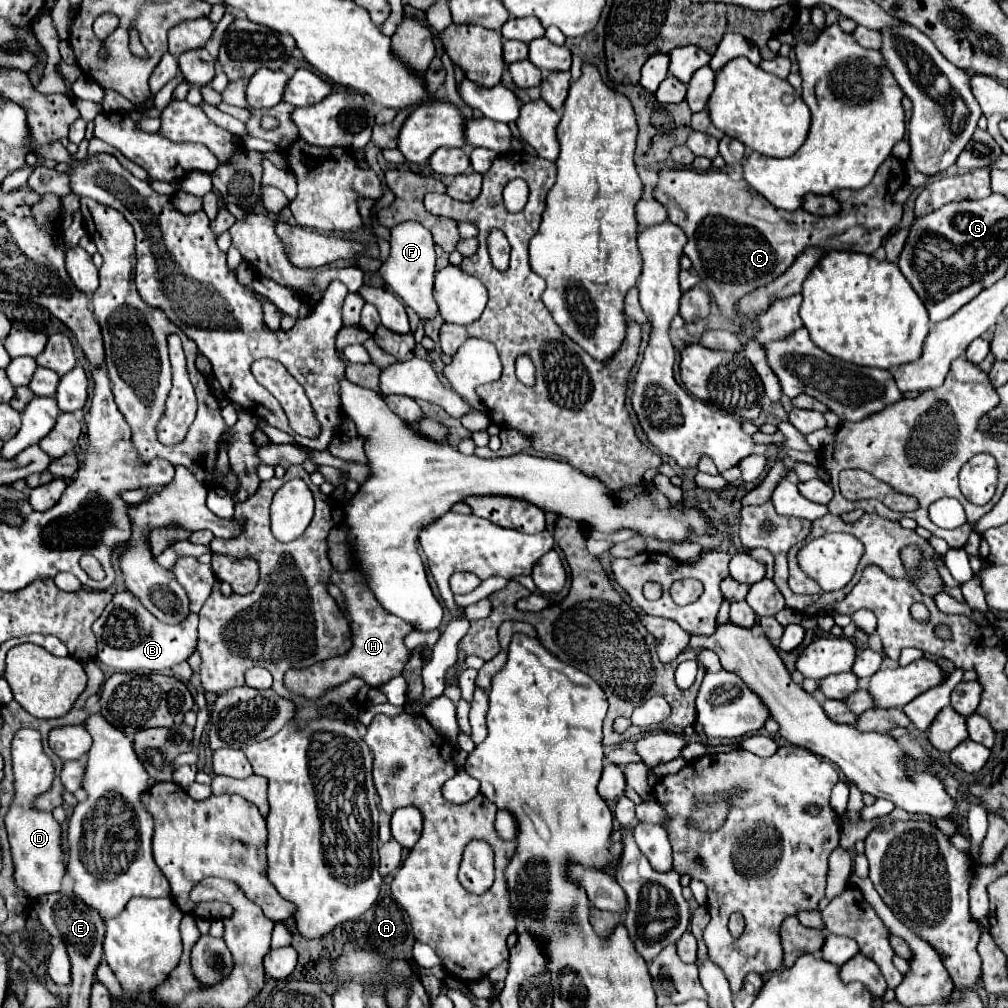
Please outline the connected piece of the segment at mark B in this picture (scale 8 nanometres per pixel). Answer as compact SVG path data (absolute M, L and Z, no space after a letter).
M131 591L115 593L103 615L92 625L97 637L97 659L117 671L169 671L195 651L198 623L197 613L191 613L183 625L161 623Z

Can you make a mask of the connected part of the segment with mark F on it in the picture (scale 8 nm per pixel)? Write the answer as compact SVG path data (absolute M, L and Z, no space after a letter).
M413 221L397 225L391 229L391 253L389 259L381 265L379 275L383 277L385 285L397 293L405 305L409 305L419 319L433 321L439 313L439 307L433 299L433 277L435 277L435 251L431 233Z

